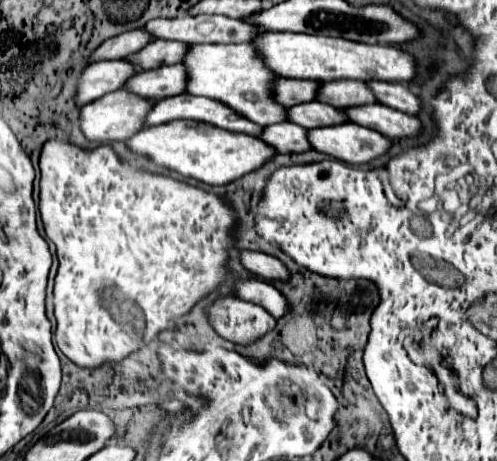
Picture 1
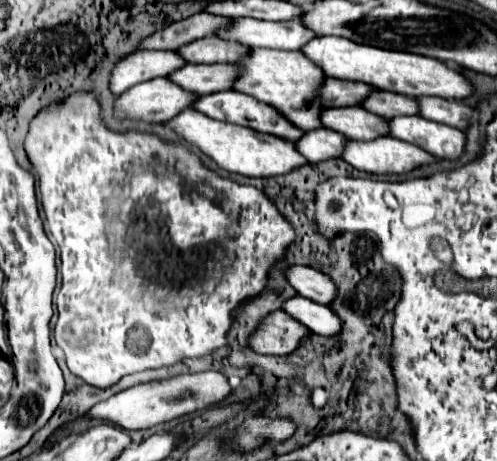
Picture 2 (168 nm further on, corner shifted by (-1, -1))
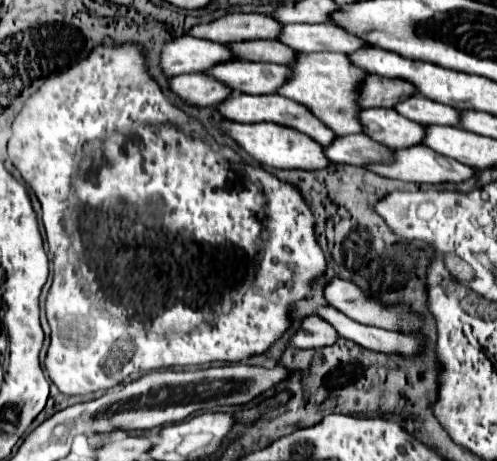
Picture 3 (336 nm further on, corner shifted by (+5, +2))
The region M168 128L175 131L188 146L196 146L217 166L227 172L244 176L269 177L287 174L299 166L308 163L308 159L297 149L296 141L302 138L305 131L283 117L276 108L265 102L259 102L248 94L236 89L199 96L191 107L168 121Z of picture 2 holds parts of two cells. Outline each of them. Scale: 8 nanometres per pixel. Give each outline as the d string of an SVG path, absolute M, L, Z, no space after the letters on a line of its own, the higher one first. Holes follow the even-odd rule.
M236 89L199 96L193 101L191 107L199 113L205 114L205 117L213 118L213 120L245 126L248 129L257 130L257 132L263 134L273 134L286 140L297 141L305 133L304 130L293 125L286 117L283 117L282 113L276 108L269 106L265 102L259 102L259 100L248 96L248 94L240 93Z
M192 107L168 121L168 128L175 131L188 146L196 146L217 166L227 172L244 176L269 177L287 174L308 163L308 159L297 149L296 141L263 134L245 126L233 125L205 117Z

